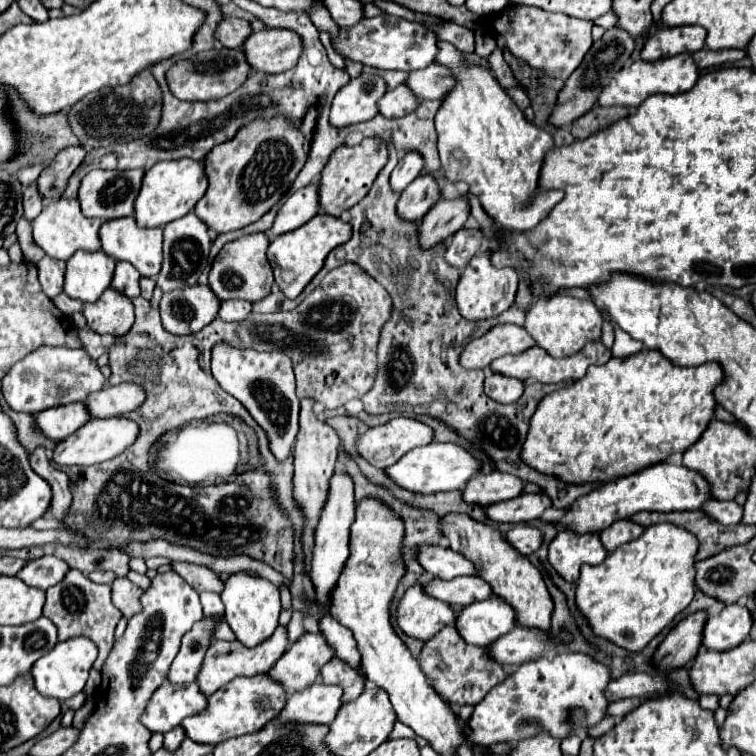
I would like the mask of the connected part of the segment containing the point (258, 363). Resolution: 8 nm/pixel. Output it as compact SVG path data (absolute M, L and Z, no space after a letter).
M221 342L213 348L211 370L221 388L229 392L233 398L237 398L253 416L253 420L265 430L269 438L269 450L273 452L275 460L285 462L291 454L295 436L299 432L299 402L295 396L295 376L287 354L231 348Z

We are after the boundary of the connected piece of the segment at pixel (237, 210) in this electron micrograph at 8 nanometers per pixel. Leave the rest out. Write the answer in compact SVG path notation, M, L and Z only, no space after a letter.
M283 116L249 122L235 138L215 146L207 154L205 174L209 178L209 188L203 202L195 206L195 214L217 234L239 230L259 220L283 198L305 166L307 154L303 142L303 132Z

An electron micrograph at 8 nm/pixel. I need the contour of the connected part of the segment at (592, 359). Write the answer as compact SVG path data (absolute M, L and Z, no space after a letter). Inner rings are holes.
M587 344L581 352L573 354L573 356L567 356L567 358L551 358L549 354L545 354L539 346L533 346L521 354L515 354L515 356L503 356L503 358L497 358L495 362L491 362L491 370L495 374L503 374L503 376L511 376L511 378L517 378L521 382L533 378L541 384L549 384L549 382L563 382L563 380L579 380L585 376L587 368L591 364L605 364L607 360L611 358L611 352L601 344Z

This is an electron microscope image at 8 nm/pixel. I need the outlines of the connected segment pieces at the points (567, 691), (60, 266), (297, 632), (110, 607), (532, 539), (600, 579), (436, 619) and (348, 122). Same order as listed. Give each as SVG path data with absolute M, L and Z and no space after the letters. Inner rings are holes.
M557 654L553 660L539 658L523 662L515 674L507 676L475 706L467 720L467 744L485 748L497 742L515 744L521 738L533 736L537 730L549 730L551 736L559 740L571 734L571 730L585 736L585 728L595 726L605 718L607 700L603 690L607 684L609 668L587 654ZM531 718L539 724L525 724Z
M43 256L37 266L39 266L39 280L41 280L41 286L43 286L43 292L49 298L55 298L63 290L65 262L59 262L57 258Z
M293 612L293 618L287 624L287 634L289 634L289 644L297 642L299 636L303 634L303 614L301 612Z
M69 570L63 582L47 590L47 602L43 608L43 616L47 616L59 632L59 640L87 636L99 646L99 658L95 662L95 670L101 670L103 660L113 648L113 632L117 622L121 620L119 608L111 602L111 586L109 584L95 584L79 570Z
M517 524L513 526L507 534L505 534L507 542L517 550L521 552L523 556L535 552L539 546L541 546L541 532L537 528L531 528L531 526L525 526L525 524Z
M671 524L647 526L645 532L615 552L599 566L583 566L575 604L597 638L609 640L629 652L641 652L695 596L697 538Z
M415 584L405 590L397 606L397 626L411 638L427 642L443 626L455 622L455 612L449 604L423 594L421 586Z
M361 74L359 78L351 80L347 86L343 86L337 92L331 104L331 114L329 114L331 126L345 128L371 120L379 112L377 100L385 94L385 90L387 86L379 76Z

